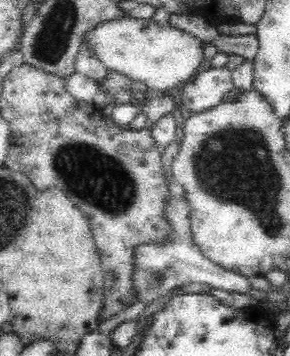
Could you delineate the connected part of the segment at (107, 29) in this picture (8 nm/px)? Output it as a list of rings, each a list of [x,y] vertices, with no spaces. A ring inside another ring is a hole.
[[[118,17],[98,24],[82,36],[82,44],[106,65],[106,69],[142,82],[151,93],[168,90],[191,78],[202,68],[204,42],[184,29],[158,25],[151,19]]]

